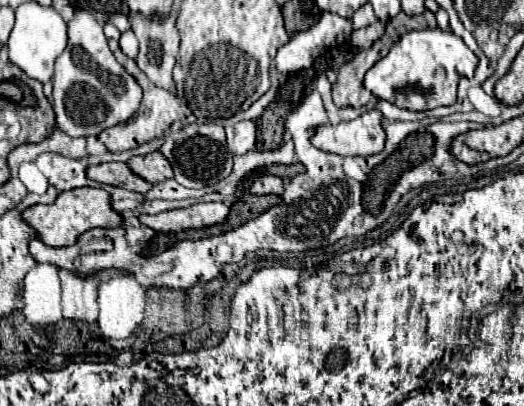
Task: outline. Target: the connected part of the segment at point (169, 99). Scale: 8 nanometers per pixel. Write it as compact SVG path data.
M118 50L114 56L116 56L116 60L138 80L138 84L140 84L142 90L144 90L142 104L140 104L138 112L136 112L130 120L126 120L124 124L116 124L116 126L112 126L112 128L106 128L104 132L98 134L98 140L100 140L110 152L124 152L124 150L138 148L138 146L142 146L144 142L150 142L150 140L154 140L154 138L160 138L160 136L172 126L172 122L176 122L180 102L178 102L178 98L176 98L174 94L170 94L170 92L166 92L166 90L162 90L162 88L156 88L152 82L148 82L146 74L144 74L144 72L136 66L136 62L134 62L132 58L128 58L122 50Z

